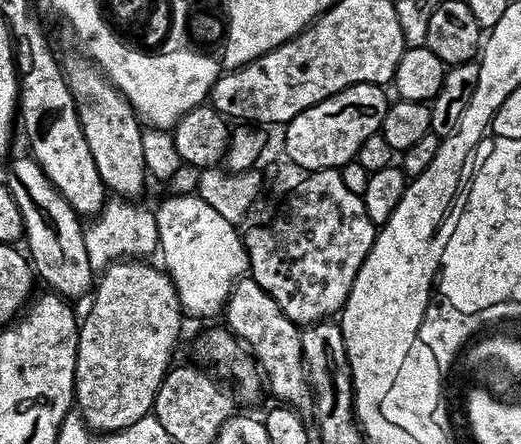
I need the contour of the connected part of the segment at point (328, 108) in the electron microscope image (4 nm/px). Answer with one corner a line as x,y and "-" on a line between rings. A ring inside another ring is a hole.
353,84
325,100
321,100
321,104
313,104
313,108
305,108
305,112
298,114
292,122
286,123
283,132
286,161
289,160
293,165
300,166
303,172
334,170
343,168
346,162
354,163
361,144
365,144
365,140
369,140
369,136
378,134
383,129
385,112
389,105
389,98
386,98
383,92
385,92
383,86

